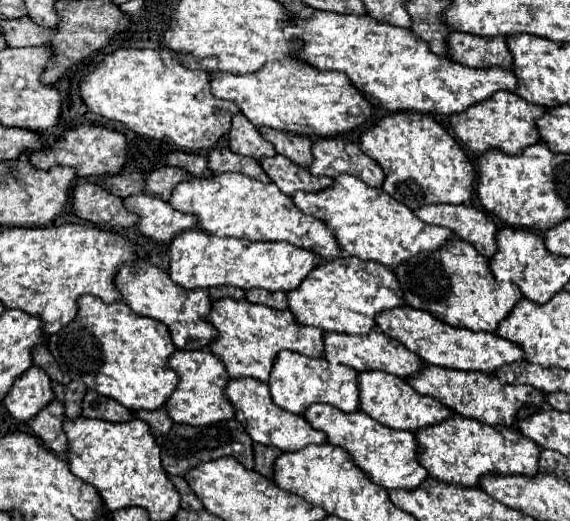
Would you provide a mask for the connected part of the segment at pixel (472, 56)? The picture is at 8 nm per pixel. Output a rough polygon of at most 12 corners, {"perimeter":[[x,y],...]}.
{"perimeter":[[451,32],[449,58],[471,68],[511,70],[507,36]]}

